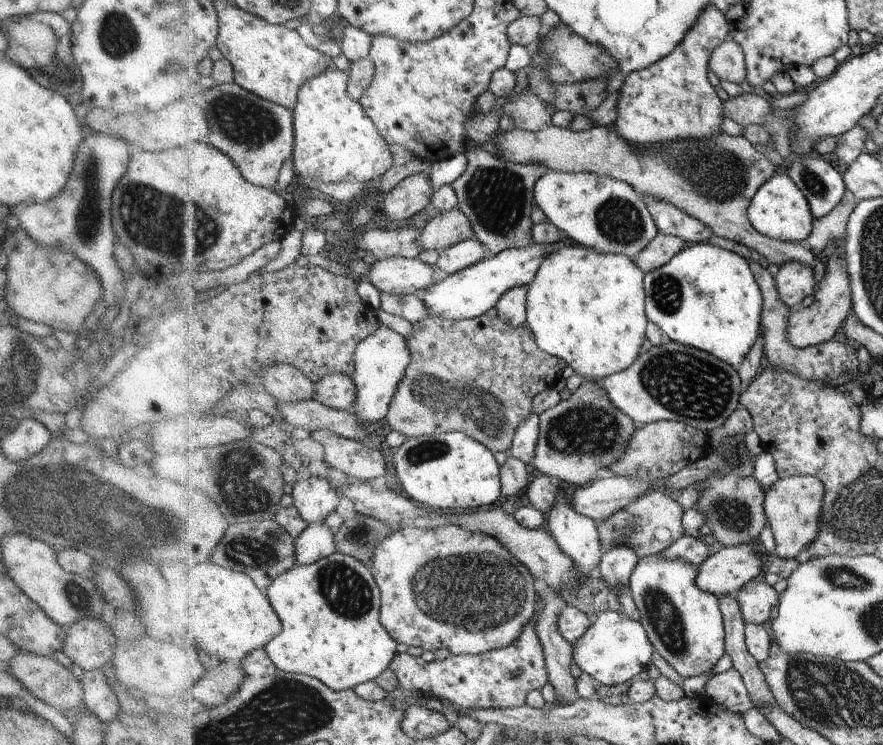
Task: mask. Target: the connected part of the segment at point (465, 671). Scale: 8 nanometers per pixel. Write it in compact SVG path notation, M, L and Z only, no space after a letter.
M539 602L535 608L532 622L524 628L523 635L516 642L500 650L490 650L476 656L466 654L450 655L445 660L426 662L424 658L412 654L396 656L390 669L400 678L404 689L420 691L427 698L446 698L462 708L472 710L487 710L490 708L519 708L527 699L531 691L539 690L548 682L548 672L543 654L542 642L536 634L536 620L538 620Z

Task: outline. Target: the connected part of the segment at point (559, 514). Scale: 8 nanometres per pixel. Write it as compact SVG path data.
M558 490L558 494L556 494L554 506L550 510L550 516L548 516L546 523L548 523L549 528L547 531L554 538L560 550L570 556L576 570L582 576L591 577L595 575L604 554L602 546L600 546L600 540L598 540L597 523L584 514L578 514L574 508L570 508L568 497L562 490Z

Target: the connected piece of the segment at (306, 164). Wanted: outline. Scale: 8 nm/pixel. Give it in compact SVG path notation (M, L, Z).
M330 66L324 74L308 80L300 90L299 104L295 114L295 164L297 174L321 180L322 182L371 182L383 178L394 164L393 148L388 147L376 122L368 115L362 101L356 100L350 93L351 77L349 73Z

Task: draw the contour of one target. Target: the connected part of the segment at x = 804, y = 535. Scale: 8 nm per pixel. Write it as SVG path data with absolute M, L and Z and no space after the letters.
M789 474L779 477L765 495L764 509L776 544L776 556L794 559L816 540L823 508L823 482L811 474Z

